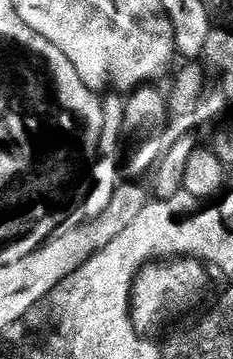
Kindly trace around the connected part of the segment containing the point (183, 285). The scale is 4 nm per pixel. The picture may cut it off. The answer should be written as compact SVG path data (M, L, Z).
M175 257L159 260L152 265L144 265L133 280L133 296L129 314L133 325L142 335L157 335L164 325L172 323L176 317L189 313L209 293L209 273L201 261L195 257Z

